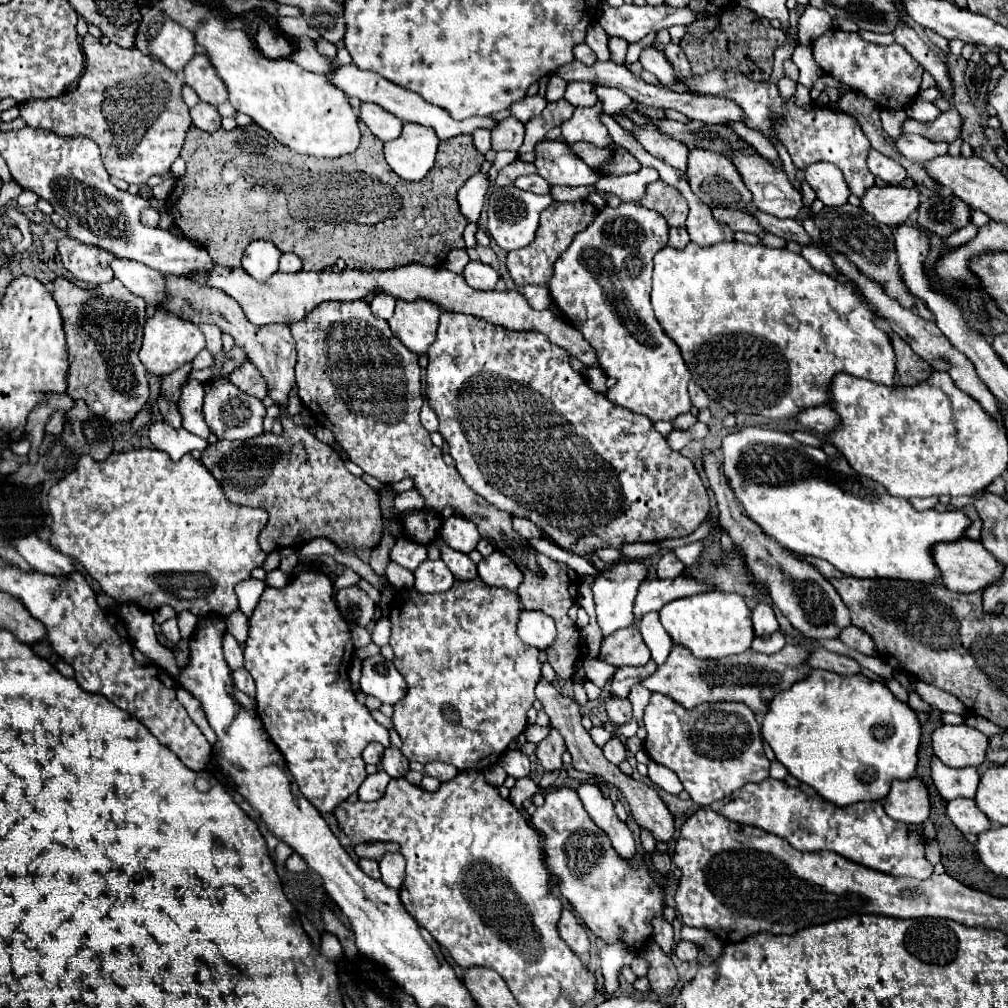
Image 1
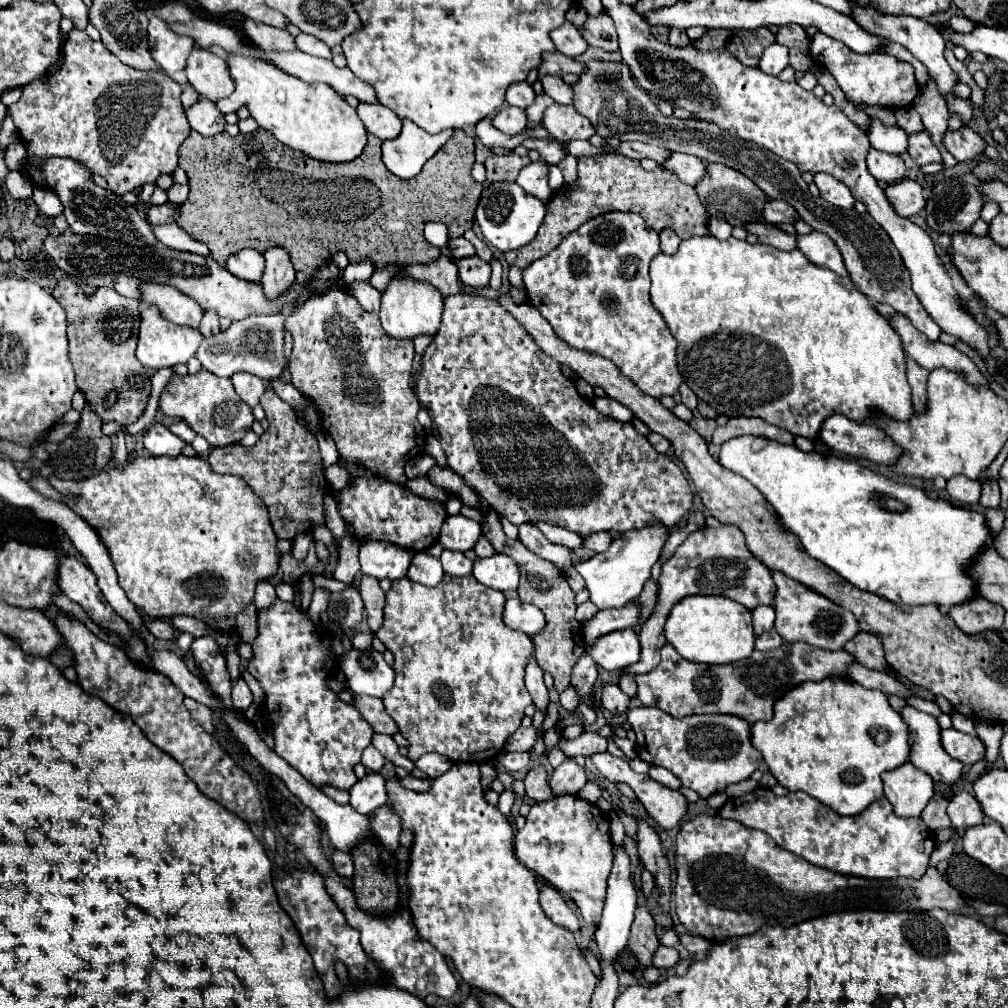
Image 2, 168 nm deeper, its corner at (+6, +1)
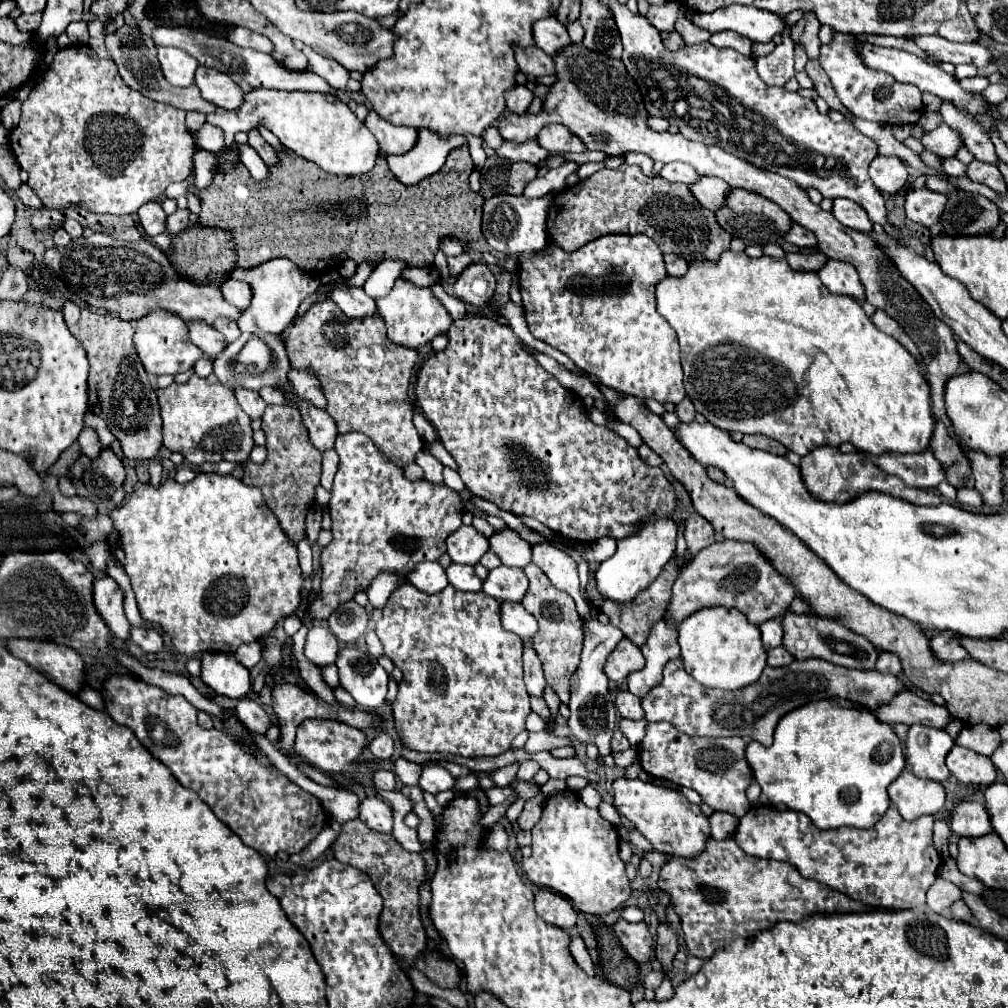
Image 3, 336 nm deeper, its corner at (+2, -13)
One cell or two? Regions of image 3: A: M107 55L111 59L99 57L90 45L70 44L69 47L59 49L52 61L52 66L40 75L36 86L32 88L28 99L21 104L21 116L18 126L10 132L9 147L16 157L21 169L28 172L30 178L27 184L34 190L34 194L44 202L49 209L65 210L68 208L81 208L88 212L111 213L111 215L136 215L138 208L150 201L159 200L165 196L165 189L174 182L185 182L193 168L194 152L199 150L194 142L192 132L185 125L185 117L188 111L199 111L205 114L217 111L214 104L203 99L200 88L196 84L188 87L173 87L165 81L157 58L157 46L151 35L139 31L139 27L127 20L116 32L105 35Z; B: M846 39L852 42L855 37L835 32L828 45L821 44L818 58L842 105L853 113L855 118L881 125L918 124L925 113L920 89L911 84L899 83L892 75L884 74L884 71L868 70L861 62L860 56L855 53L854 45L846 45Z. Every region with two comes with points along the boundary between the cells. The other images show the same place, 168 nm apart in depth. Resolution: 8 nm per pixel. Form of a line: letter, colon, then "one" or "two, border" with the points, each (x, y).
A: two, border (110, 60), (116, 65), (119, 76), (132, 89), (154, 100), (182, 108), (186, 112)
B: one

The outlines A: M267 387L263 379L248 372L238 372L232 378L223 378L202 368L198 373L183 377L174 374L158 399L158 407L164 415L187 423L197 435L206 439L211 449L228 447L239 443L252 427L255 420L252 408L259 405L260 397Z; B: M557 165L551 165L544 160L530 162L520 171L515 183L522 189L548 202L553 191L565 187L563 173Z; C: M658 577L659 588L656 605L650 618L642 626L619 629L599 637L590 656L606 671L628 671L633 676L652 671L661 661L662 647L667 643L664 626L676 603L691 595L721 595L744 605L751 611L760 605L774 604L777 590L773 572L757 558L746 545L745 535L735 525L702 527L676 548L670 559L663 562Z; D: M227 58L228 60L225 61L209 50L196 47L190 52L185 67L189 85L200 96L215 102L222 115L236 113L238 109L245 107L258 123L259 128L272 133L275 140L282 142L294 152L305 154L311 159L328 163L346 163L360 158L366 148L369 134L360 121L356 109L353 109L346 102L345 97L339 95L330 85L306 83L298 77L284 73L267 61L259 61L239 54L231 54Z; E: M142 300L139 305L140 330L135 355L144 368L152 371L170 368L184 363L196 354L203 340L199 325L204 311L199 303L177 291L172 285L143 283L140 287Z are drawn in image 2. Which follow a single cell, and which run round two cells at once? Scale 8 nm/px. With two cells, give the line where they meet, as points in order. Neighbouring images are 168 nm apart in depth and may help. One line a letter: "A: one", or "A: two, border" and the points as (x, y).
A: two, border (231, 378), (230, 380), (235, 392), (251, 408)
B: two, border (549, 164), (548, 185), (553, 190)
C: two, border (637, 628), (636, 633), (640, 646), (640, 656), (624, 670)
D: two, border (227, 61), (228, 72), (234, 83), (234, 88), (228, 96), (222, 97), (215, 102)
E: two, border (141, 302), (153, 304), (166, 318), (176, 324), (192, 326), (198, 330)

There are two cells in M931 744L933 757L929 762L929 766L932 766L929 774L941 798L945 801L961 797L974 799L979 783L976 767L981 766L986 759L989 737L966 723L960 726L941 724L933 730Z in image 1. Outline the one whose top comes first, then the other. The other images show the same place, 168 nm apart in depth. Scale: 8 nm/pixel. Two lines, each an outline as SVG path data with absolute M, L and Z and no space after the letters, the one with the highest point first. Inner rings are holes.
M966 723L957 725L941 724L933 730L931 736L933 757L937 757L945 766L950 768L978 767L986 759L986 751L989 745L989 737L980 730L972 728Z
M932 757L929 766L932 766L929 774L934 786L945 801L961 797L975 798L979 783L979 773L976 767L952 769L950 766L945 766L937 757Z

